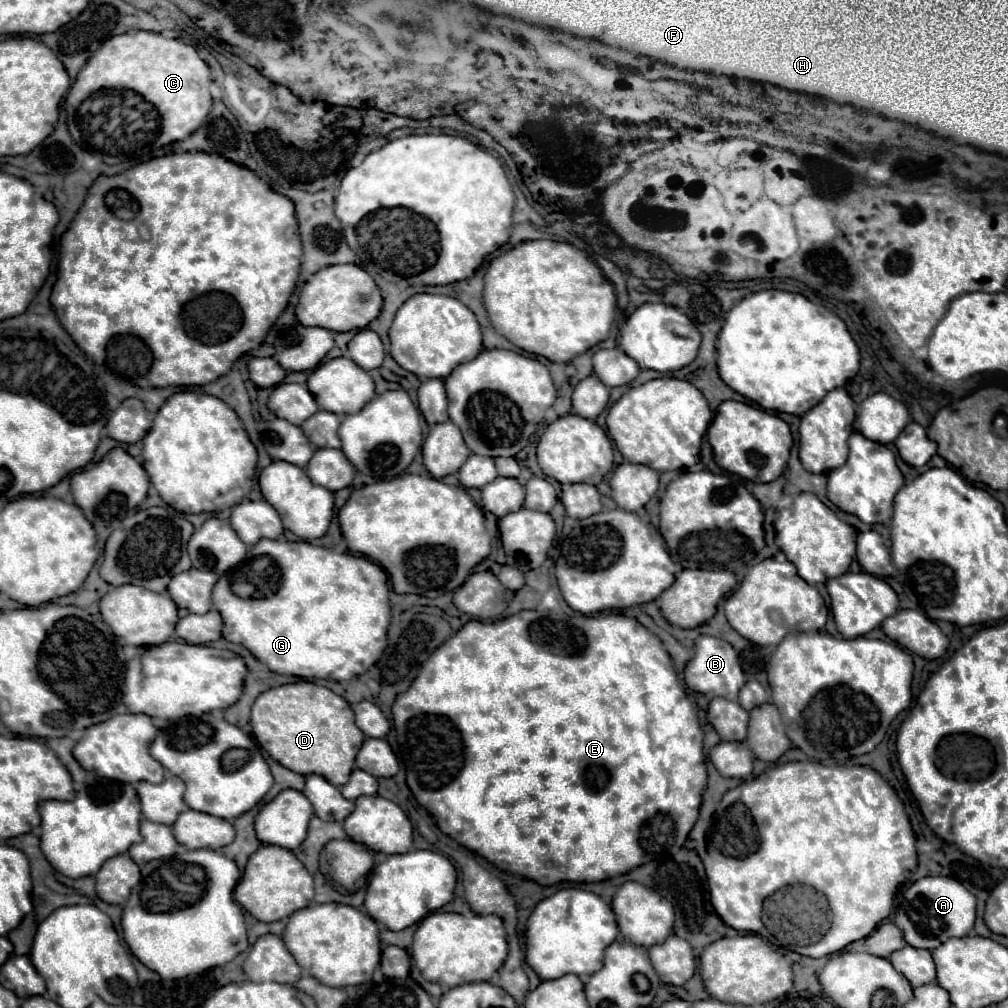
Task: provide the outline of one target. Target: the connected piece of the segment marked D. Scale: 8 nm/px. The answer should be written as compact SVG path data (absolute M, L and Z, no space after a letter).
M301 680L263 692L253 704L251 718L253 714L253 736L261 748L279 764L303 776L325 776L333 786L347 784L355 756L365 740L363 732L355 726L355 716L347 700L329 688Z

